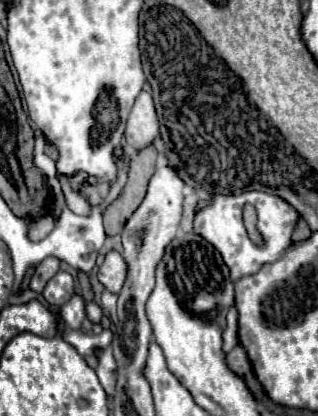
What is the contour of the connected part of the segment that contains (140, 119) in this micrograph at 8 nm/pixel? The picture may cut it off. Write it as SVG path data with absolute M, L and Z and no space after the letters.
M141 92L125 128L125 140L133 150L143 150L161 136L159 120L153 108L153 100L149 92Z

